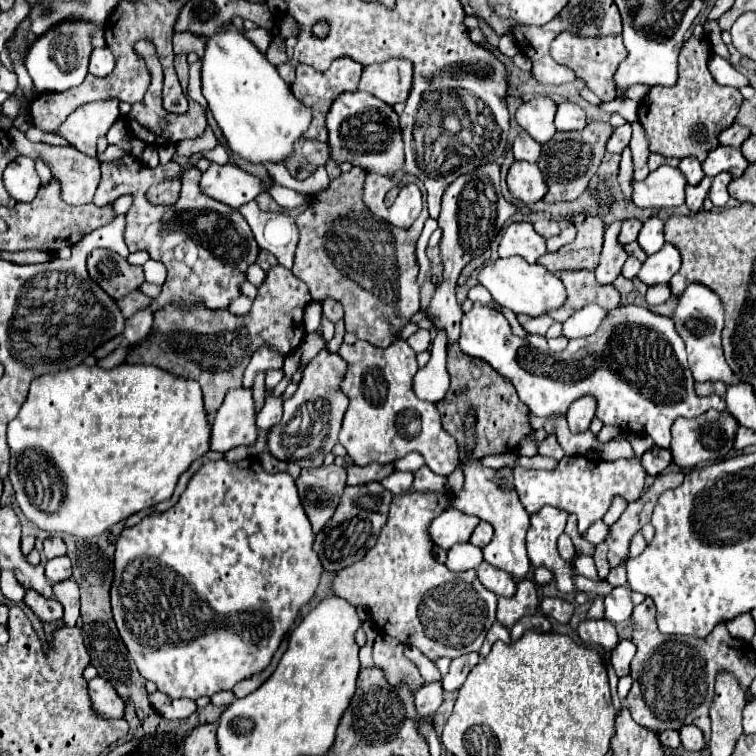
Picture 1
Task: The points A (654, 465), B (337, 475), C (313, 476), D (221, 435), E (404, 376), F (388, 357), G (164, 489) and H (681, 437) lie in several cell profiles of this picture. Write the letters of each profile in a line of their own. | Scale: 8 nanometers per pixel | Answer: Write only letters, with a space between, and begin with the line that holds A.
A
B C
D
E F
G
H

